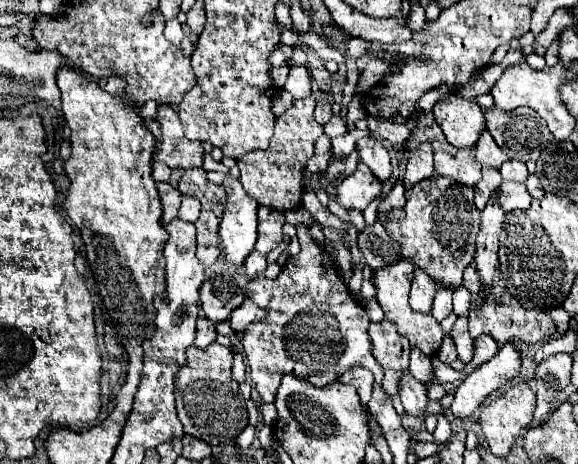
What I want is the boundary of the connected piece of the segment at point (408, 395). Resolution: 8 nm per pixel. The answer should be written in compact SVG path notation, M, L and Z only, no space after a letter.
M403 373L401 375L401 391L399 397L403 401L403 407L407 413L411 415L419 415L423 411L423 407L427 405L427 395L423 389L423 383L419 383L411 373Z

